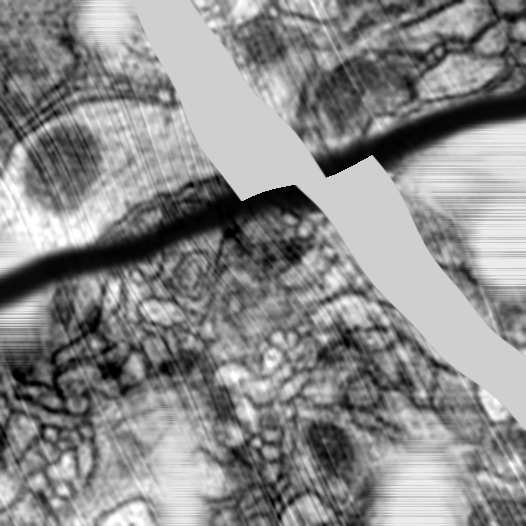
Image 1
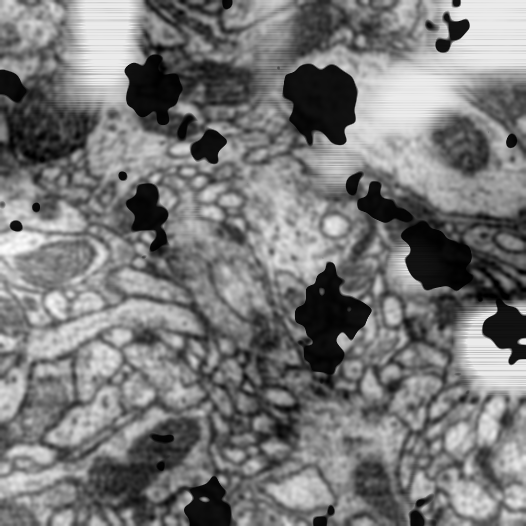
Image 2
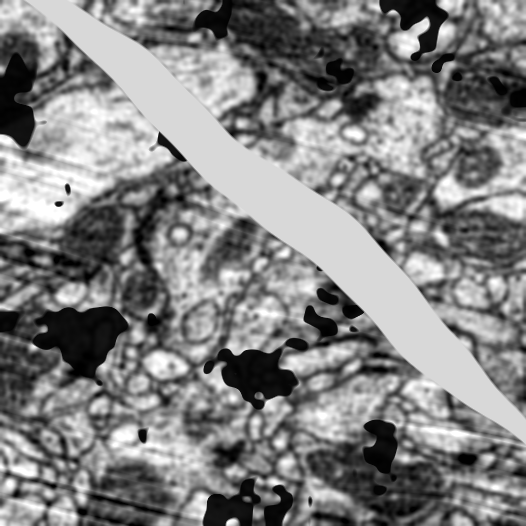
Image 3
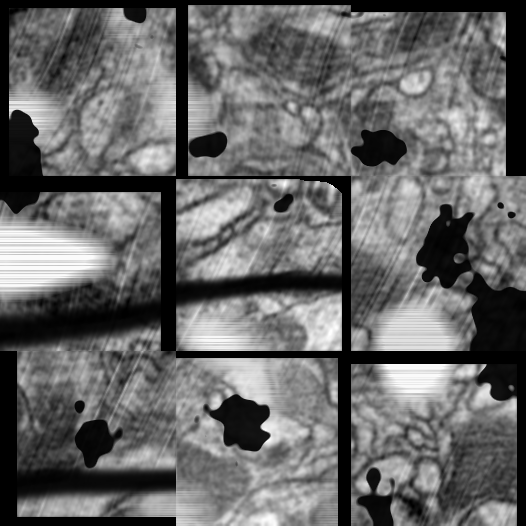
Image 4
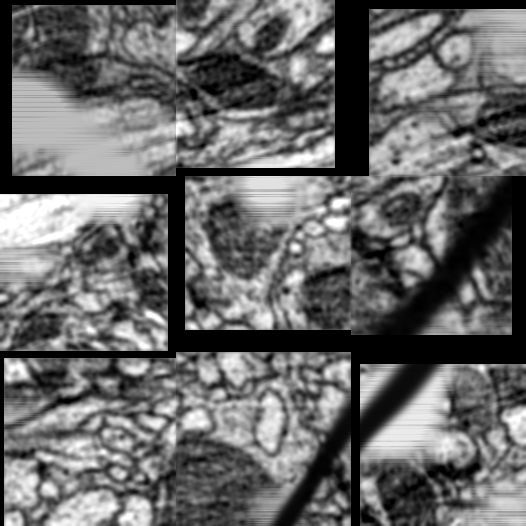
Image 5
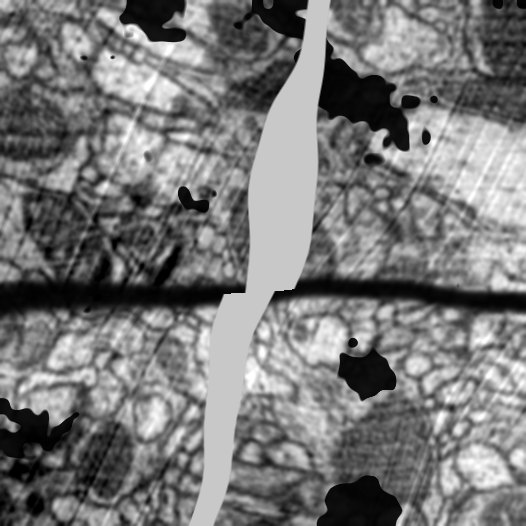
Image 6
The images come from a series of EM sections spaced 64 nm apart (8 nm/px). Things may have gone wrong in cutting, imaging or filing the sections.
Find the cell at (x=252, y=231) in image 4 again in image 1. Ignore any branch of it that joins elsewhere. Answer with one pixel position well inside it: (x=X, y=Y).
(x=493, y=43)

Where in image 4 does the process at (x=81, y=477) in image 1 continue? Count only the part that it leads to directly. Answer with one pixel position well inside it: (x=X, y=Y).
(x=444, y=436)

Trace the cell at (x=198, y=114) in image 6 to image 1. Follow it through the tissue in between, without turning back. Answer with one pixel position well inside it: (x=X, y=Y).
(x=465, y=74)

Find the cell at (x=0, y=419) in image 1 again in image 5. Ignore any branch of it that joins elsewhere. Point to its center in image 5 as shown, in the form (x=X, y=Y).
(x=50, y=490)

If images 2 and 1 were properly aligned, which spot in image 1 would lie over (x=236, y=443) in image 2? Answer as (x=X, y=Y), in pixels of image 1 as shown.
(x=270, y=439)

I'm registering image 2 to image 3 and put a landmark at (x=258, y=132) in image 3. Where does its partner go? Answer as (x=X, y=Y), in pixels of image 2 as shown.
(x=297, y=149)

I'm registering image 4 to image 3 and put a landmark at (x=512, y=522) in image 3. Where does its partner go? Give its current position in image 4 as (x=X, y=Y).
(x=329, y=507)

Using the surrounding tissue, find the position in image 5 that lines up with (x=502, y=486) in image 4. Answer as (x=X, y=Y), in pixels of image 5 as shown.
(x=224, y=518)

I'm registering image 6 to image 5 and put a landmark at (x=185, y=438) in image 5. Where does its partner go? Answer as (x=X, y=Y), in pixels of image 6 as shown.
(x=407, y=406)

